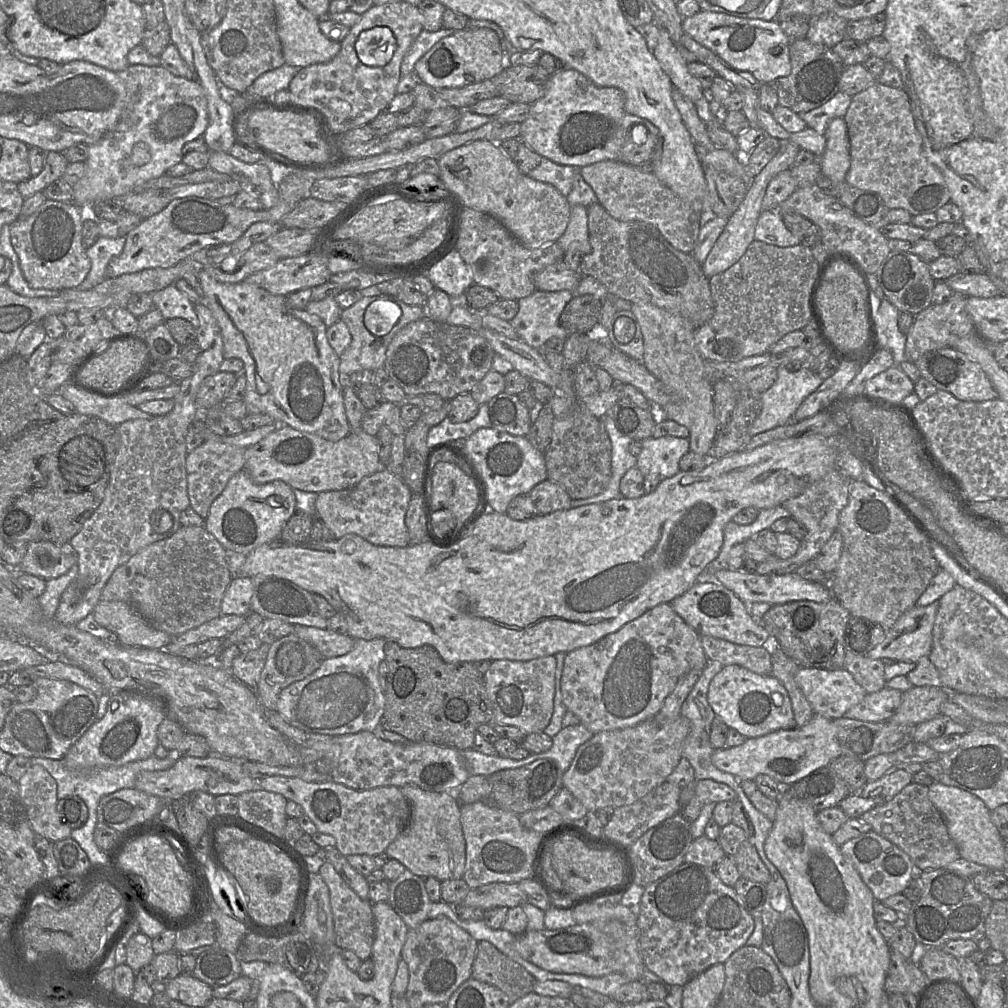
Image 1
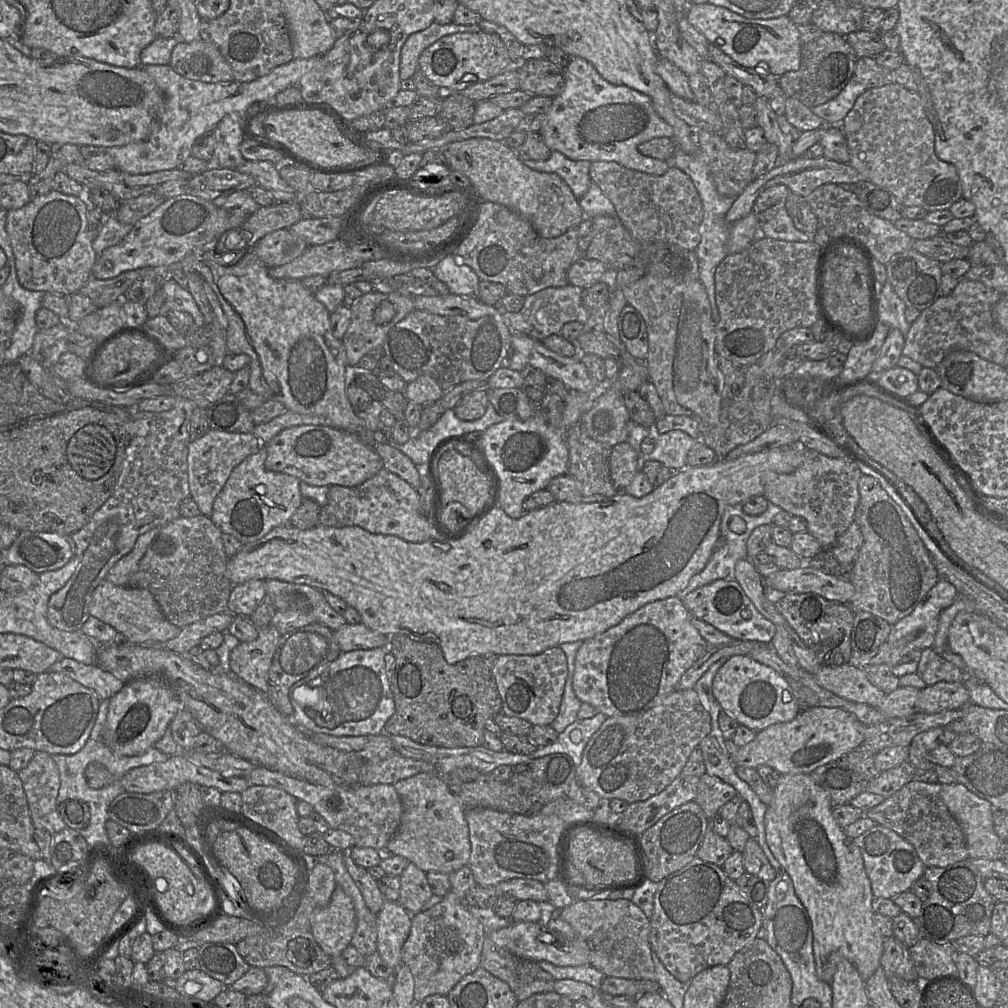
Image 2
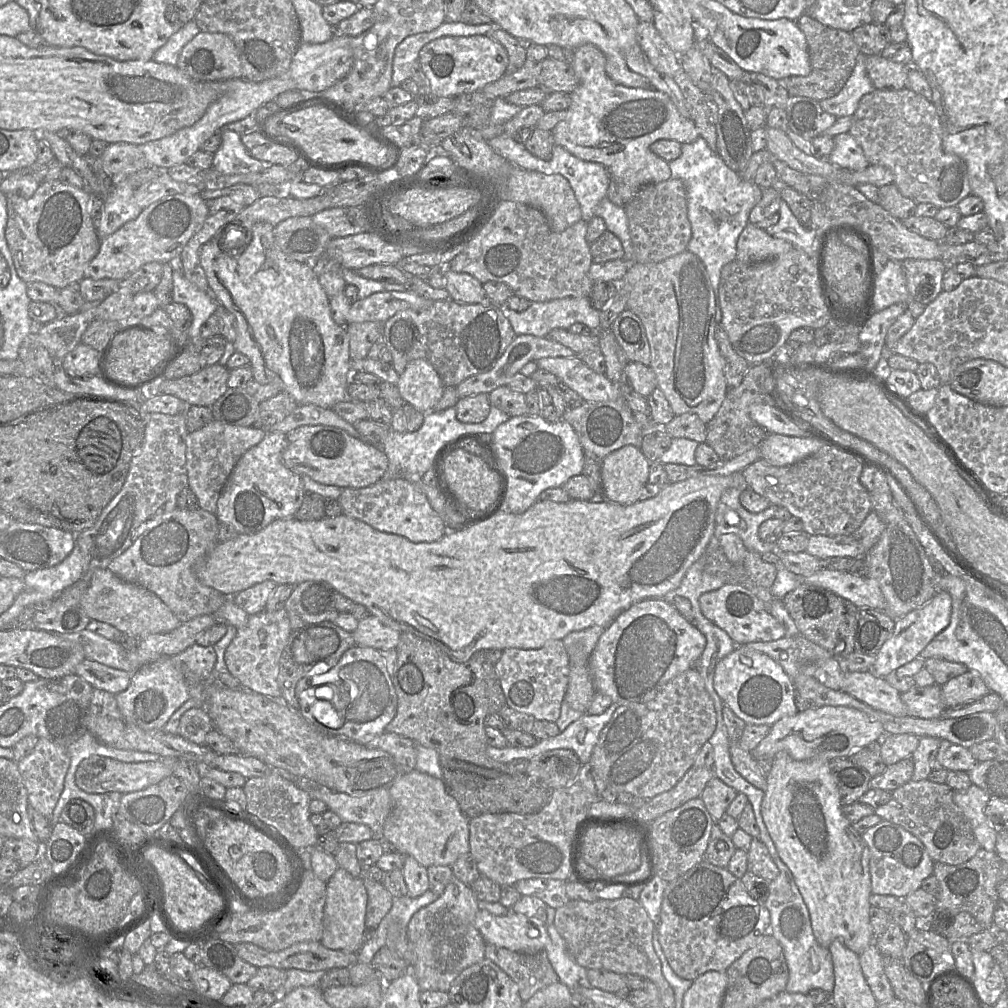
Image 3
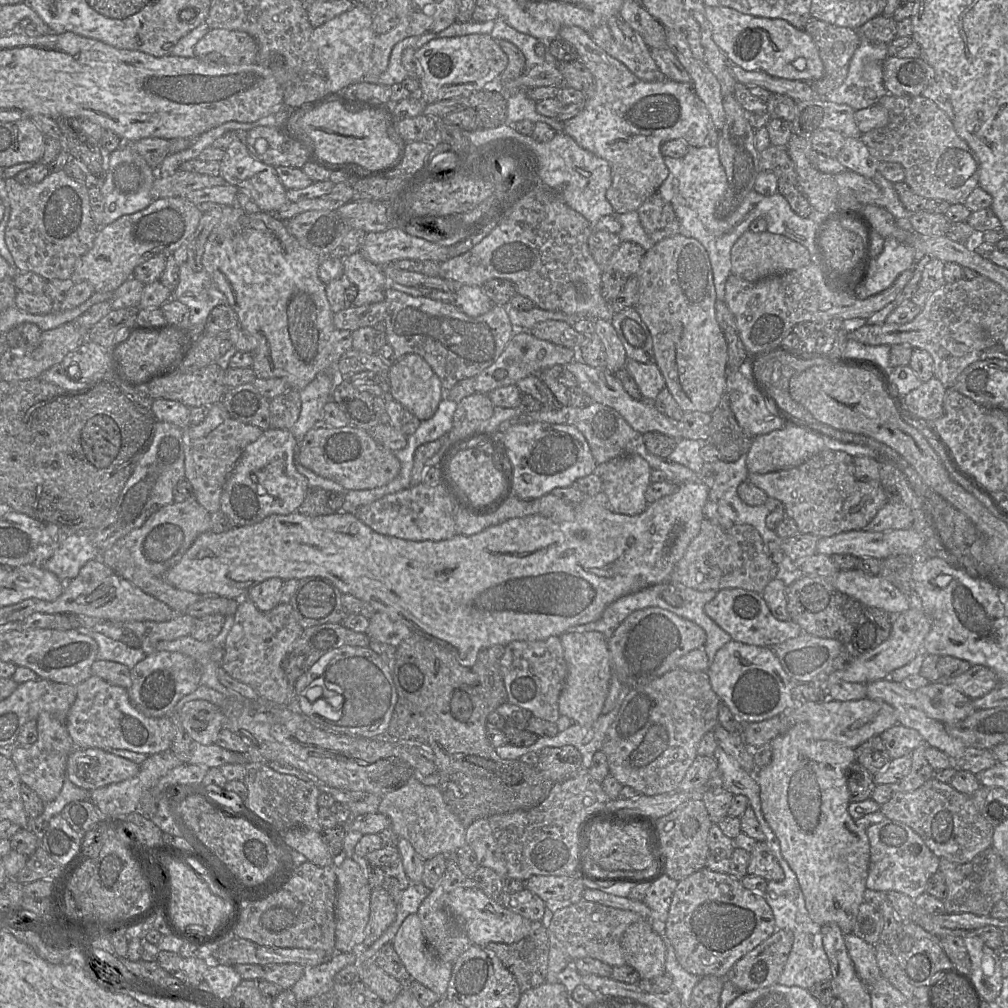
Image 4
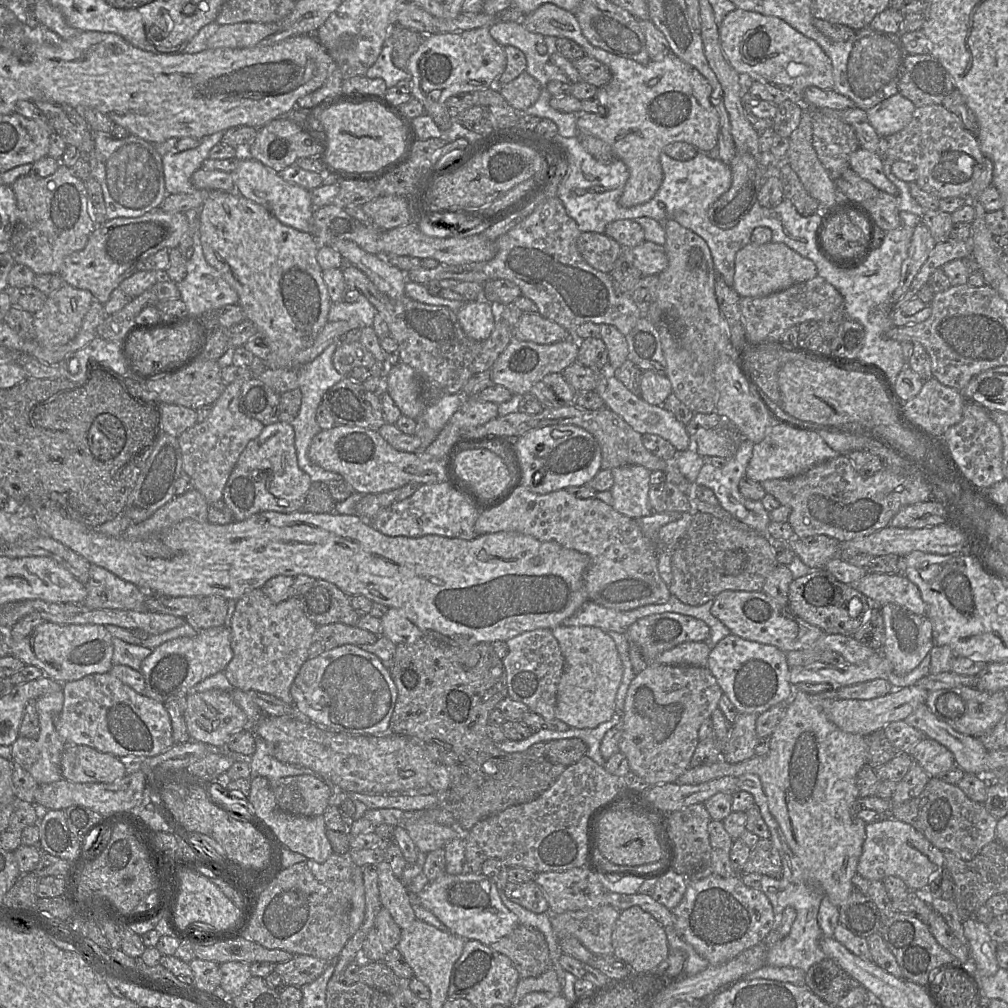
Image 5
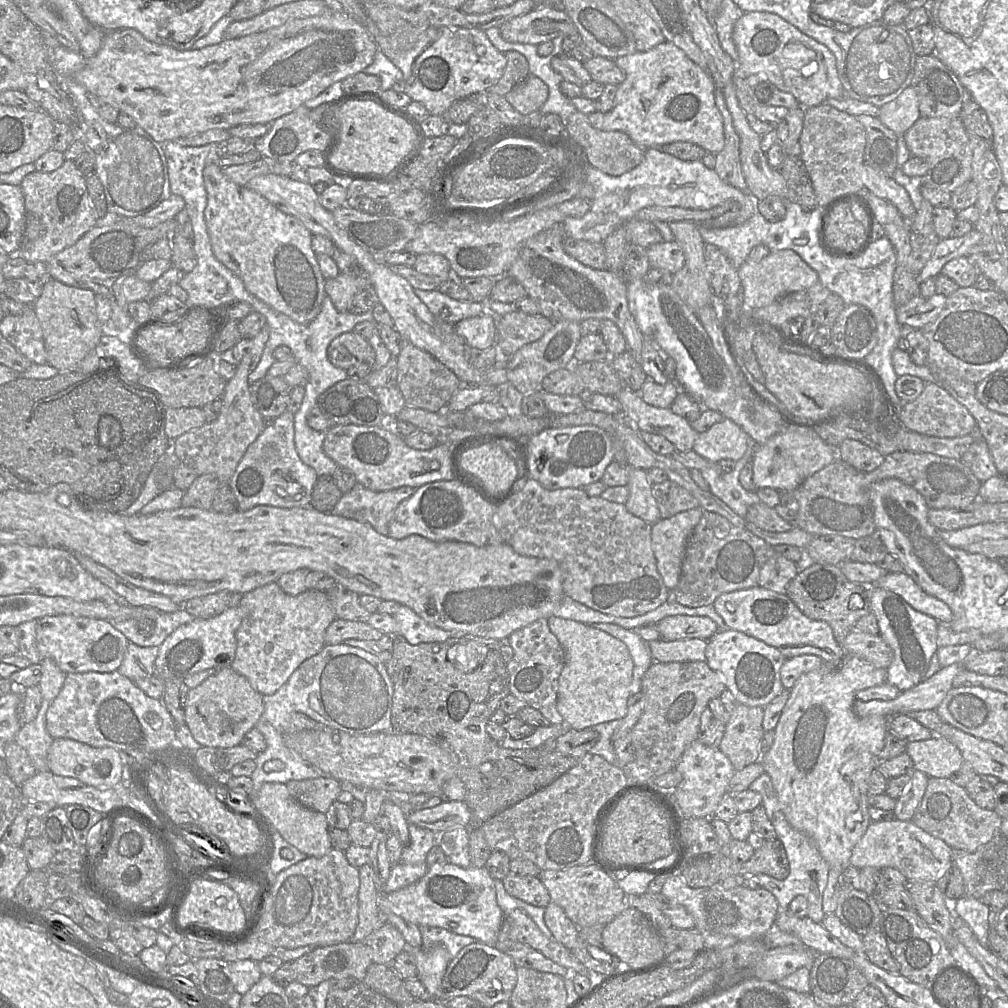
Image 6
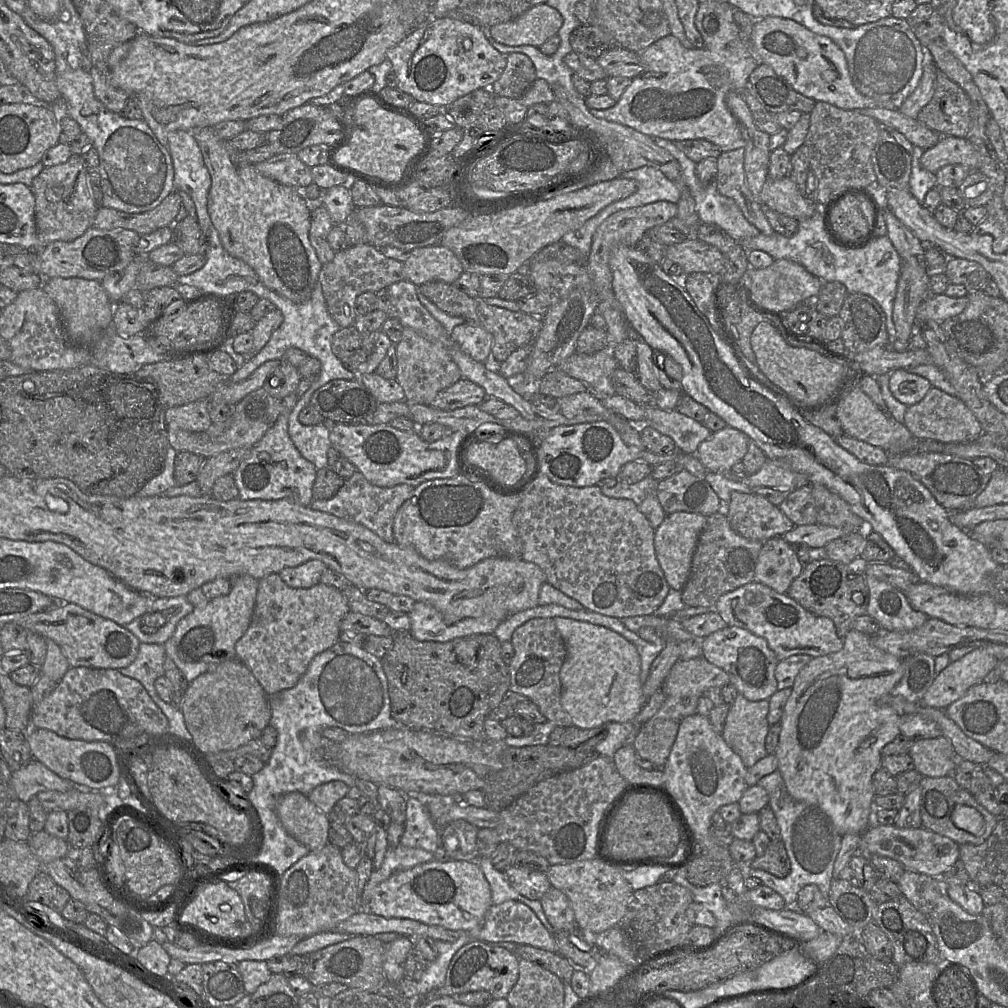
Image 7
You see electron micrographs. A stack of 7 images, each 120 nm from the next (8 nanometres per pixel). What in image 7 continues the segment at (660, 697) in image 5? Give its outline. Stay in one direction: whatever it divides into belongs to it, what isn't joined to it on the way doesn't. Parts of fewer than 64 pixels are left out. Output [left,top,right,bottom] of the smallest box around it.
[652,656,730,721]

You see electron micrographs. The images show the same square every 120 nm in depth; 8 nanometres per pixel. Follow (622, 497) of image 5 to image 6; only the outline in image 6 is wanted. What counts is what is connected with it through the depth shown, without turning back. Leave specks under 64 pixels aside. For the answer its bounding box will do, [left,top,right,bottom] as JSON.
[624,469,661,524]

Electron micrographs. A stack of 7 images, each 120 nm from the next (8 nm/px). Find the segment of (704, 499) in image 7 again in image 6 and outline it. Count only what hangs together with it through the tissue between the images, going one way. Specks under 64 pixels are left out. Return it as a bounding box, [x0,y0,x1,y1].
[652,479,699,519]

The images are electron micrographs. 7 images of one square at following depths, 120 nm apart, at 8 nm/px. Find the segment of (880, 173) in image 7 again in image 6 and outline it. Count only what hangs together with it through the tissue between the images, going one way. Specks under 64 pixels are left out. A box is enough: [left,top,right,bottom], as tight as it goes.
[855,114,898,178]

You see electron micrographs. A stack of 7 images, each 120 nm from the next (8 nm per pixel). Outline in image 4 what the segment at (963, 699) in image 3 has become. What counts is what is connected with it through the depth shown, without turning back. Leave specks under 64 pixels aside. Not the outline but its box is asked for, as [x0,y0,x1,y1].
[950,665,999,700]

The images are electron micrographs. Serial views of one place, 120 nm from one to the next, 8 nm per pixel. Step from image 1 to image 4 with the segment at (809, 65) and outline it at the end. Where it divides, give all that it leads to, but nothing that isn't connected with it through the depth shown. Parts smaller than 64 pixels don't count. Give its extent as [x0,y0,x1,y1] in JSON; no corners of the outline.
[804,17,860,98]

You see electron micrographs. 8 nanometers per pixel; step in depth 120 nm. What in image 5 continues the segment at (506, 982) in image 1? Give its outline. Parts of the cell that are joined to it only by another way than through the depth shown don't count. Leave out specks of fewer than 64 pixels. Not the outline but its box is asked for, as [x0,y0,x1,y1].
[490,924,552,978]

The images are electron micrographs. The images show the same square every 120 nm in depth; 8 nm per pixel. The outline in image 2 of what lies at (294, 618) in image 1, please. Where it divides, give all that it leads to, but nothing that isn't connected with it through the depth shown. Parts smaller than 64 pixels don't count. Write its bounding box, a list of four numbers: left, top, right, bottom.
[264,579,346,631]

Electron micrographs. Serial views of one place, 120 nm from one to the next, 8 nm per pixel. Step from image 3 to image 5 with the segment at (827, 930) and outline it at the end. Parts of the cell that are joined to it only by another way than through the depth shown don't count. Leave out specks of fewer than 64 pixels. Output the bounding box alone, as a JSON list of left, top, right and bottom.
[677,689,868,908]

